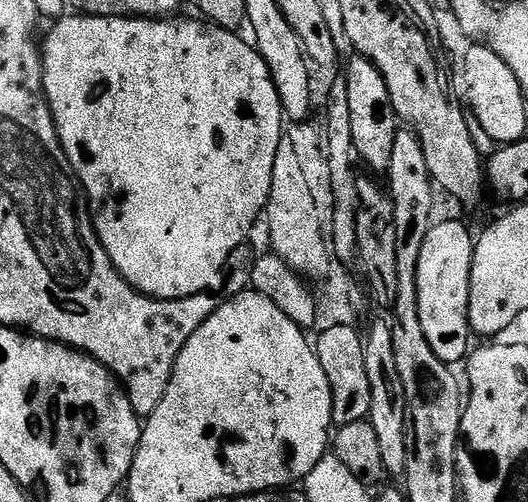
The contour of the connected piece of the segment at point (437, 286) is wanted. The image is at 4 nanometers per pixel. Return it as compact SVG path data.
M438 222L430 227L428 236L424 236L424 248L420 248L420 264L416 268L416 288L418 289L418 307L420 308L420 324L424 328L424 336L428 336L428 344L432 344L432 352L440 356L447 364L455 364L471 353L470 338L470 277L472 276L472 260L474 259L475 239L470 238L466 226L462 222Z

